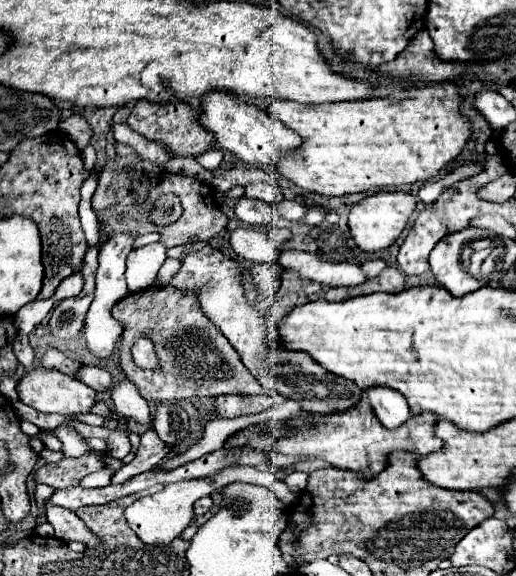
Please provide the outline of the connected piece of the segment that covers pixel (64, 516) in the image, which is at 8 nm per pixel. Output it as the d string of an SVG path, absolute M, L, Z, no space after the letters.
M47 502L47 520L53 524L55 536L59 540L65 540L65 542L77 540L77 542L83 542L87 548L101 546L101 538L95 532L91 532L85 526L85 522L71 510L49 506L49 502Z

